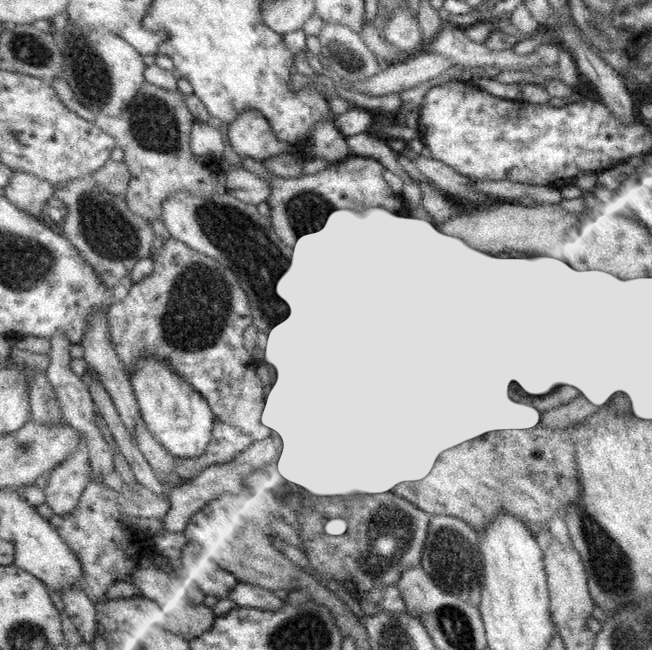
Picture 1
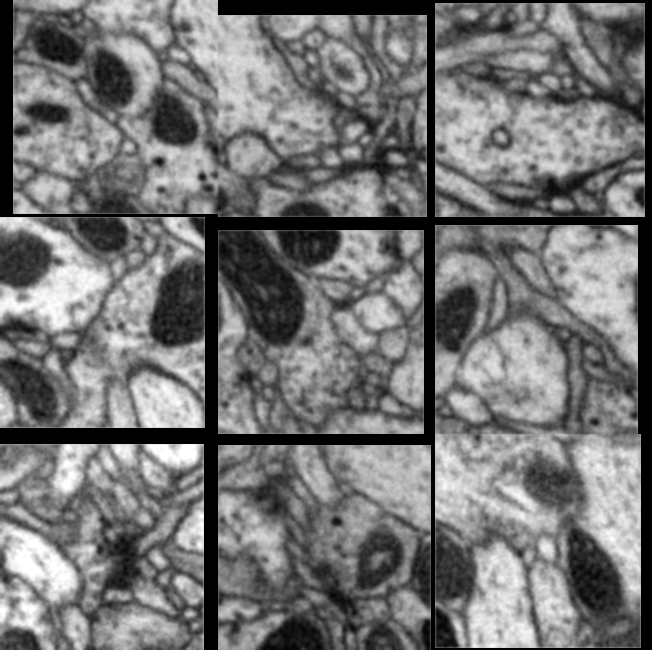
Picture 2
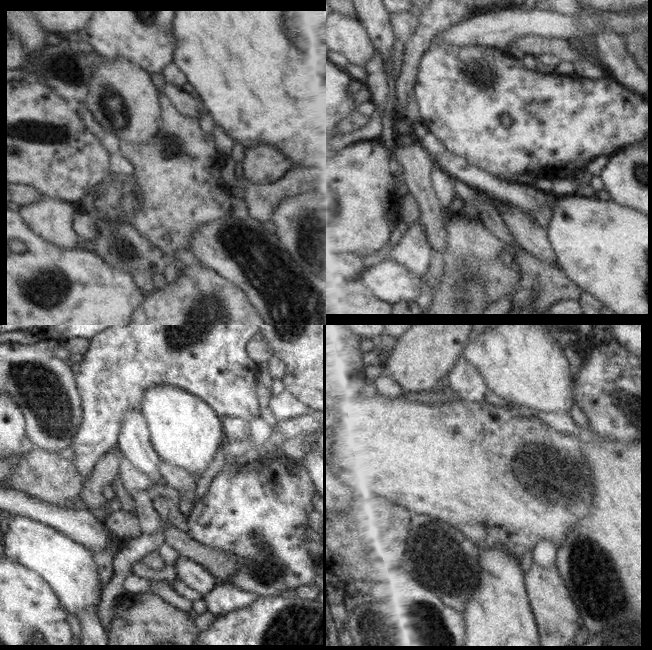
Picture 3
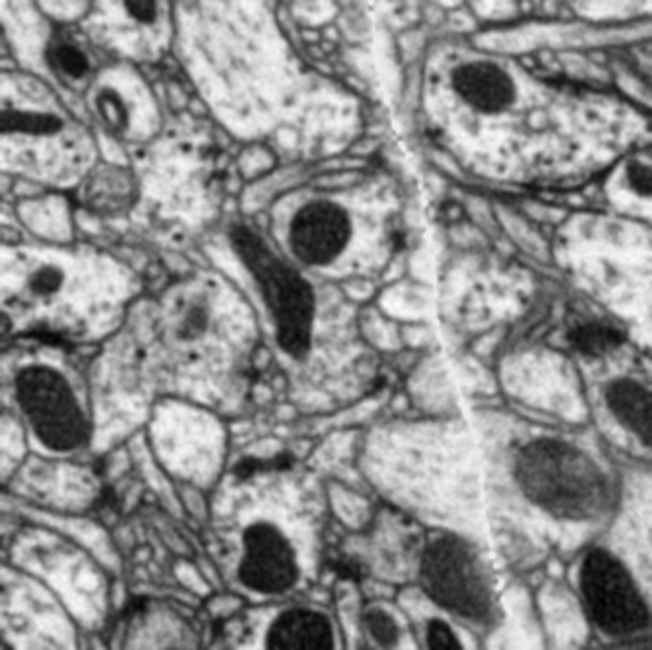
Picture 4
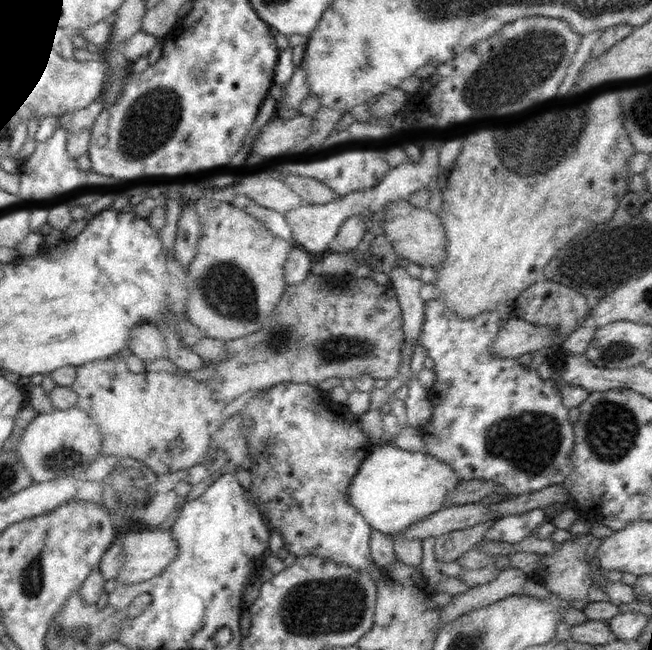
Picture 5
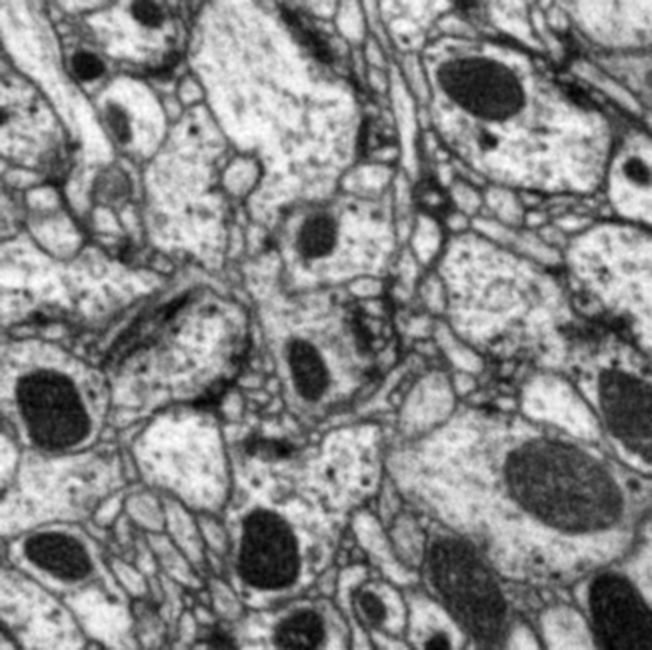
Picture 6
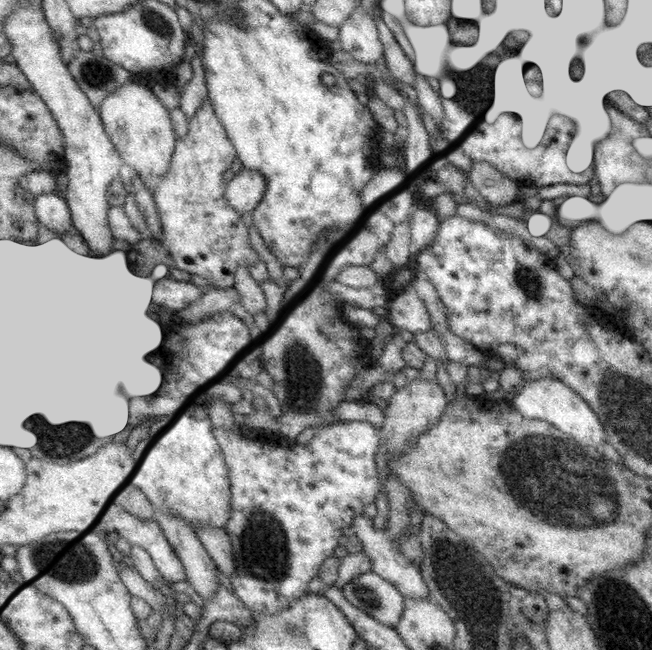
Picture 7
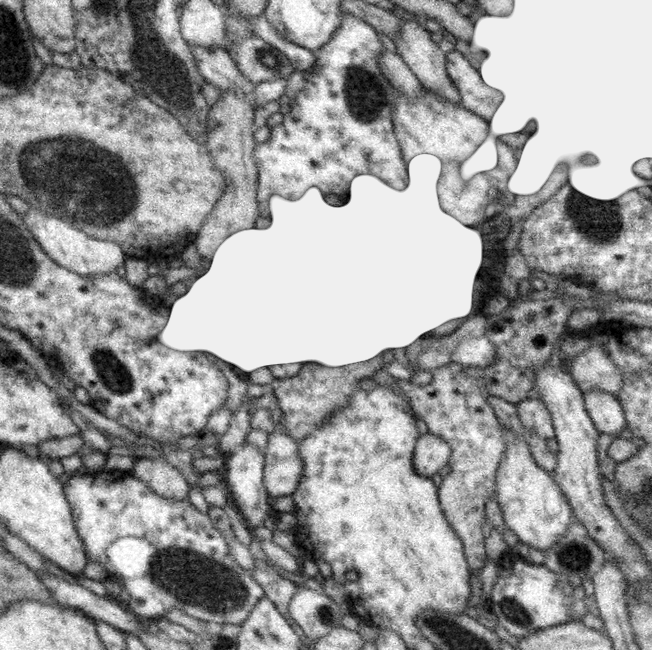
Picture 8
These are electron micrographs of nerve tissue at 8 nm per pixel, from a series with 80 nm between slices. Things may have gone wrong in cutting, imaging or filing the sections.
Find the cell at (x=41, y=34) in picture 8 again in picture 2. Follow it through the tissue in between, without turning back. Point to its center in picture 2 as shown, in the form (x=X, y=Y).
(x=556, y=616)

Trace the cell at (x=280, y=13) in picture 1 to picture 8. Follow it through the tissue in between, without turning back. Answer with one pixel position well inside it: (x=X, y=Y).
(x=342, y=645)

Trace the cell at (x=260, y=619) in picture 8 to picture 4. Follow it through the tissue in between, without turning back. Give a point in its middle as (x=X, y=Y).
(x=399, y=3)

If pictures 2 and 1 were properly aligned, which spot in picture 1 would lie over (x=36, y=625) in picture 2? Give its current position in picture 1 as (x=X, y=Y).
(x=46, y=619)

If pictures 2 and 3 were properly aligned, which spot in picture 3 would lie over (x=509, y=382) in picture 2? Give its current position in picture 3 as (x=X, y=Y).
(x=510, y=364)

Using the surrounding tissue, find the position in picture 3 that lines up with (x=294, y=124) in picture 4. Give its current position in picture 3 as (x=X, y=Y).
(x=302, y=134)

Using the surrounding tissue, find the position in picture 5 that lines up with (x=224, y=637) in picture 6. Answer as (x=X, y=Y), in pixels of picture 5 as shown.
(x=594, y=505)

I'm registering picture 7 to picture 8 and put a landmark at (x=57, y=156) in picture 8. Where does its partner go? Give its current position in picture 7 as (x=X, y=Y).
(x=579, y=510)

